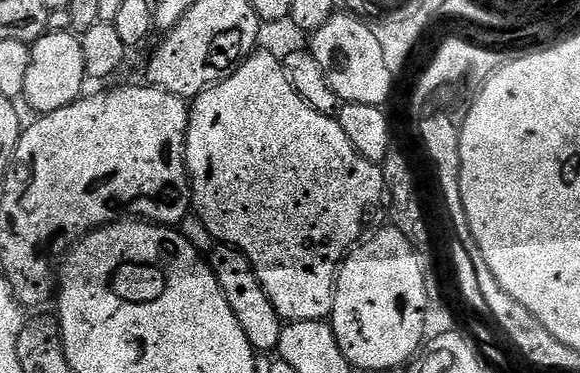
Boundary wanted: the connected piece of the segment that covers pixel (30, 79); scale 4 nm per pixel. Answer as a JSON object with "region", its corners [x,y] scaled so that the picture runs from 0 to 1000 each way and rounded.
{"region":[[[83,80],[53,118],[50,139],[53,142],[53,174],[47,185],[47,228],[43,231],[40,265],[52,279],[57,295],[71,308],[79,308],[95,292],[109,292],[133,265],[141,263],[143,247],[148,241],[145,233],[147,223],[150,225],[150,204],[147,198],[140,107],[126,83]]]}

